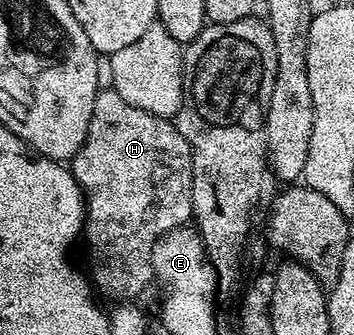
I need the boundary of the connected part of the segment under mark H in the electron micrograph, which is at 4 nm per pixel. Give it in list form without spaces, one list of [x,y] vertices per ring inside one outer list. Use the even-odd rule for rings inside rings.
[[[114,89],[101,90],[94,100],[88,135],[82,148],[70,159],[70,169],[86,203],[82,242],[88,245],[87,269],[91,285],[108,298],[136,300],[154,282],[151,254],[155,242],[176,227],[183,227],[192,217],[190,144],[186,144],[169,119],[142,112],[142,108],[134,108],[134,104],[126,104]]]

